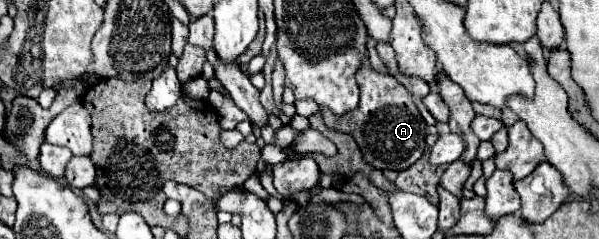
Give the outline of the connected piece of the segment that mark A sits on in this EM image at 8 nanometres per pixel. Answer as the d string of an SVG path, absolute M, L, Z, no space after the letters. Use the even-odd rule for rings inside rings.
M365 59L365 63L361 63L361 67L357 69L357 85L361 93L371 93L371 97L363 97L359 101L359 107L347 111L345 115L333 115L328 108L320 108L327 127L331 127L331 121L335 121L337 123L335 129L349 131L355 137L357 145L361 147L363 159L377 169L403 171L411 167L425 153L427 147L425 145L427 125L421 113L417 111L411 93L401 83L397 83L397 79L375 71L369 59ZM385 153L387 153L387 161L385 161Z

